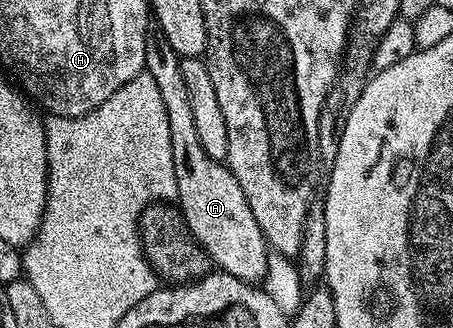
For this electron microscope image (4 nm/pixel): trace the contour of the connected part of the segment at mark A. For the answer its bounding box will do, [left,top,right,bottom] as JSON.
[145,36,269,283]

